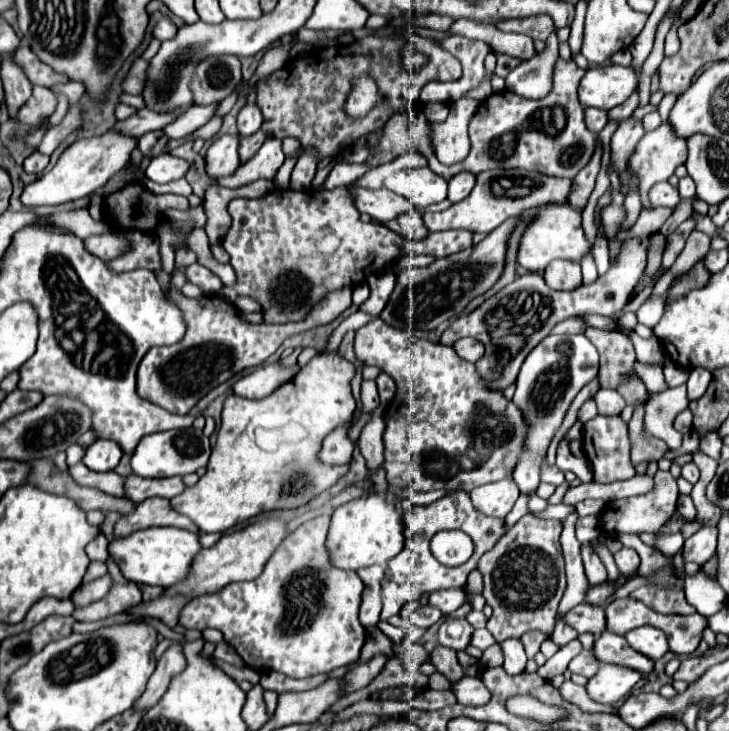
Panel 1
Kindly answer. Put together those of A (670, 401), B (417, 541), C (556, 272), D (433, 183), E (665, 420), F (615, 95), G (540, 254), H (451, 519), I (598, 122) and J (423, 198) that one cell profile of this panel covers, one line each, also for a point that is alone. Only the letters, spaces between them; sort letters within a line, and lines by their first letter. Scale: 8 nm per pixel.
A E
B H
C
D J
F
G
I

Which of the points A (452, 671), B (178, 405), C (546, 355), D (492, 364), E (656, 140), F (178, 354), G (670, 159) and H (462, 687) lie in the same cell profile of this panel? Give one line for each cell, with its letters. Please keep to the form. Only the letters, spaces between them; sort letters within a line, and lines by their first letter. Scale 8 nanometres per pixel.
A
B F
C
D
E G
H

